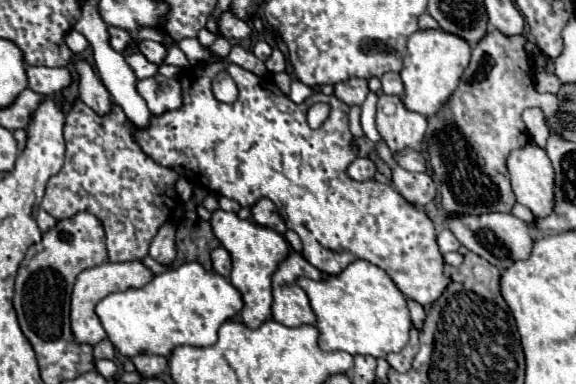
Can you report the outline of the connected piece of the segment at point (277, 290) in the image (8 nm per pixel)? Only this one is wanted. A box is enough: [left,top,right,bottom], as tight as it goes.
[272,252,324,326]

